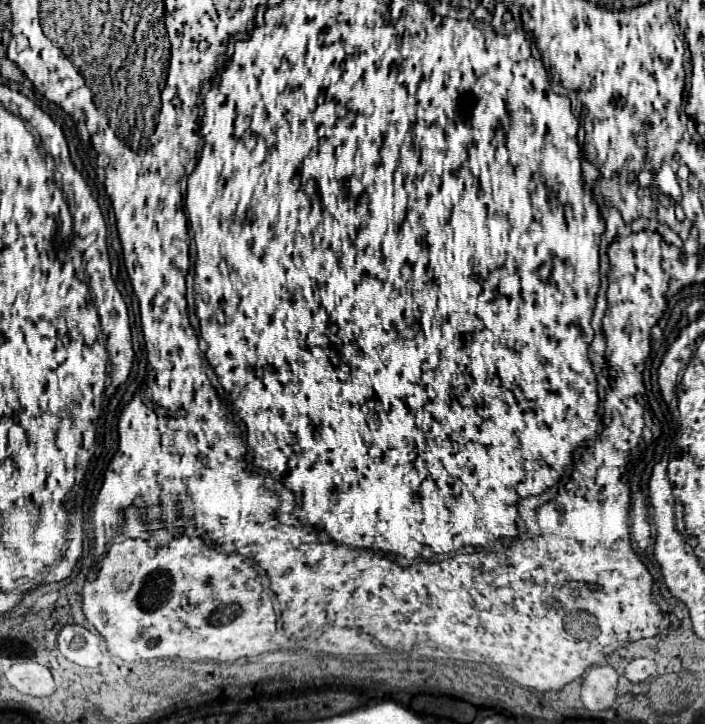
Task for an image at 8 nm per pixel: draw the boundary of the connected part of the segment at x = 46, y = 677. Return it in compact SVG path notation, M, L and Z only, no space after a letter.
M17 658L13 667L5 673L5 677L15 689L33 697L47 697L55 691L51 671L31 658Z

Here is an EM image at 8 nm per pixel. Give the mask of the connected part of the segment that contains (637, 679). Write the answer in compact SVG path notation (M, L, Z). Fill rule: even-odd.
M635 659L625 667L625 677L633 683L641 683L657 673L657 663L653 659Z

